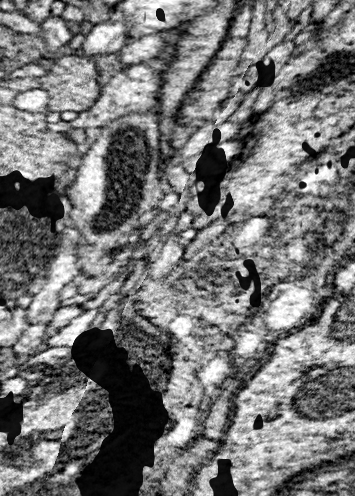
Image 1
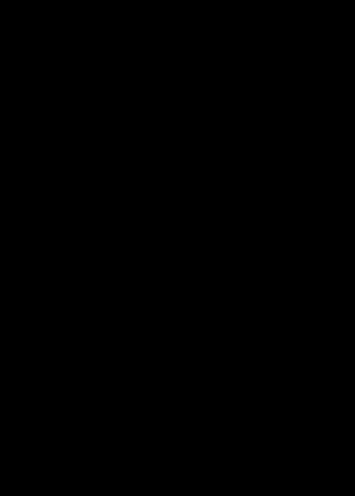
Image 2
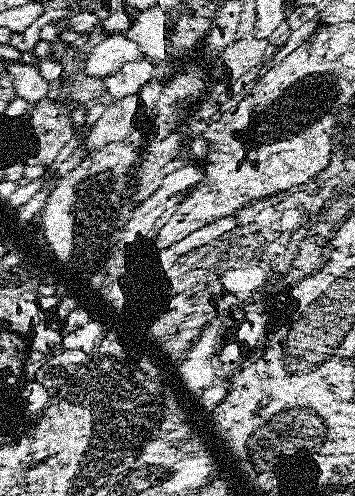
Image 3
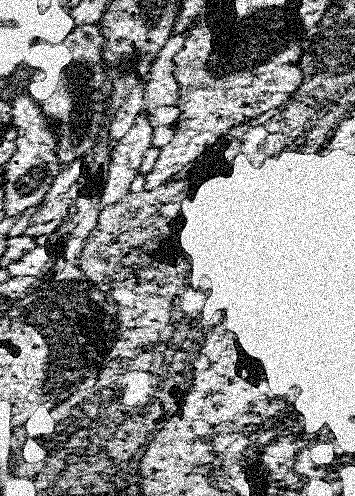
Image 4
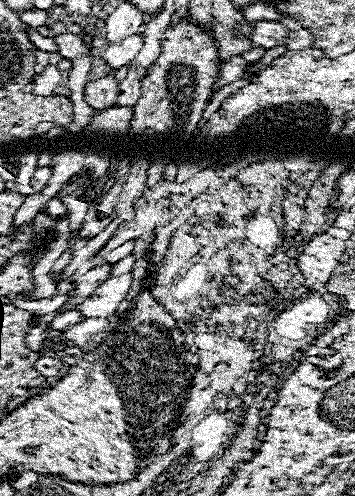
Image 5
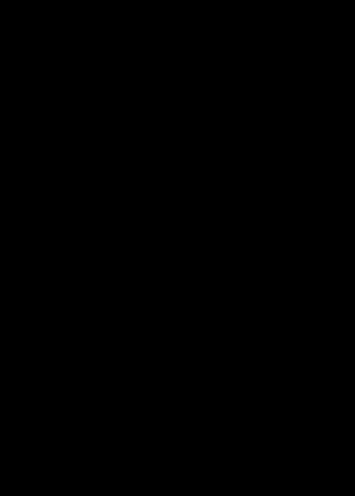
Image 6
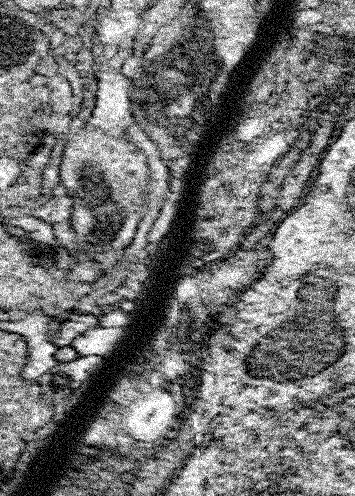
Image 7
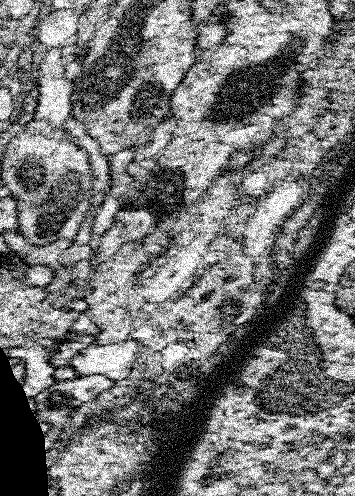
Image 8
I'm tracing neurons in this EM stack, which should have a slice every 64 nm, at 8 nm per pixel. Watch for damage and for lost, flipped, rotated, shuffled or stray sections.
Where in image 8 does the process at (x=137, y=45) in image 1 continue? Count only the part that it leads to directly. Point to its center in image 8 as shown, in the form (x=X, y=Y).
(x=53, y=30)

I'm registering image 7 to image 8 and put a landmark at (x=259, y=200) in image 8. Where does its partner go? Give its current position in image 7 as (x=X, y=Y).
(x=250, y=146)

